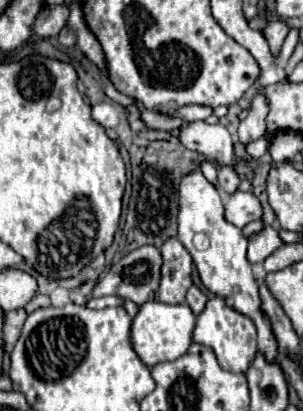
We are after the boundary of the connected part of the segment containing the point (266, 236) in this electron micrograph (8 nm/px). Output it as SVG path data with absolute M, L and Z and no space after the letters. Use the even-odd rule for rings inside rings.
M264 226L260 232L256 232L256 234L250 236L250 242L248 242L248 260L252 264L264 262L282 244L284 242L278 236L278 230L272 228L272 226Z

